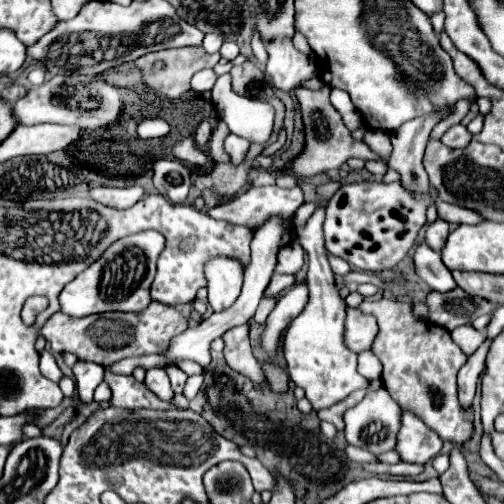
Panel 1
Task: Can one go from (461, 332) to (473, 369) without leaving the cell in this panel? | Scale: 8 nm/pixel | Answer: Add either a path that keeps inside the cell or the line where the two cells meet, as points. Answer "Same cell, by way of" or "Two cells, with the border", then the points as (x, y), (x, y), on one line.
Two cells, with the border (469, 357), (479, 348), (479, 345), (482, 342), (484, 342), (484, 340), (487, 339)

